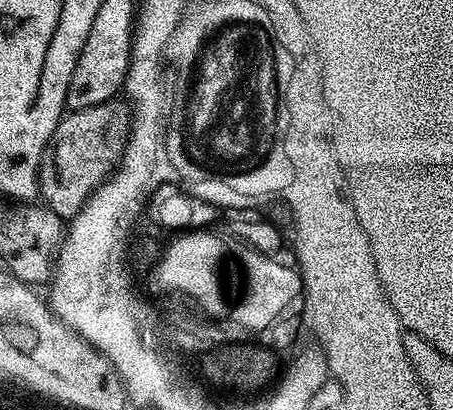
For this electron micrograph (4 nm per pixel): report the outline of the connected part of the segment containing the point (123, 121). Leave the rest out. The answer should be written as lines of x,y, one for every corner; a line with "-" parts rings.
120,100
96,104
83,110
72,110
63,116
54,127
54,135
50,137
50,143
42,153
42,162
38,168
38,193
46,209
56,212
64,220
74,218
90,195
114,172
130,139
130,130
131,111

